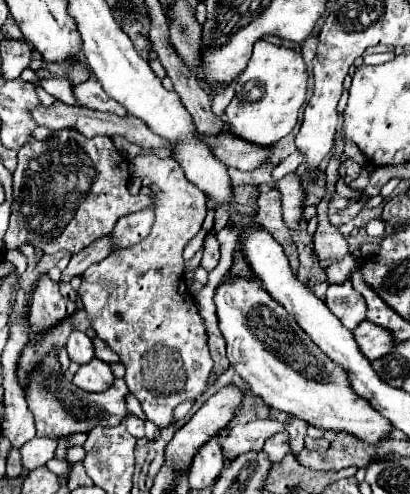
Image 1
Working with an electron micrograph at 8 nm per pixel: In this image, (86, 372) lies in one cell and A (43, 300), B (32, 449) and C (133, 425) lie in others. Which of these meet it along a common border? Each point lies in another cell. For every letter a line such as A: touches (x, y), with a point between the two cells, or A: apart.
A: apart
B: apart
C: apart

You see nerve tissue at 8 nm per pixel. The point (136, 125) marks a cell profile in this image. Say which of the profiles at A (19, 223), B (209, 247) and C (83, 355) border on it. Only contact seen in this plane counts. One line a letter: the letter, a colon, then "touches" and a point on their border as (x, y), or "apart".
A: touches (82, 134)
B: apart
C: apart

